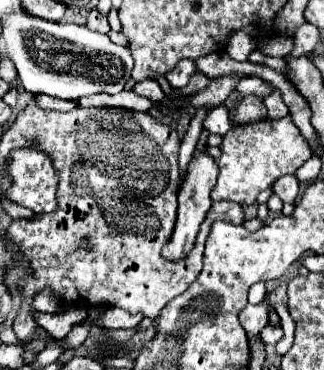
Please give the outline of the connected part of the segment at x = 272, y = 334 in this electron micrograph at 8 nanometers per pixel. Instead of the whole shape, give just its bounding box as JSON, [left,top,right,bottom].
[261,326,283,344]

